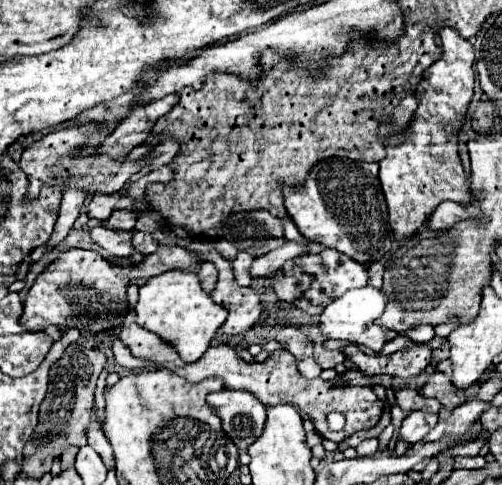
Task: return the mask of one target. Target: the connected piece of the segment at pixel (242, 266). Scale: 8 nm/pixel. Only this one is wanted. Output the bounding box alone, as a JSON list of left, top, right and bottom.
[232,251,254,286]

